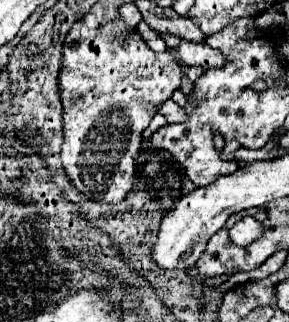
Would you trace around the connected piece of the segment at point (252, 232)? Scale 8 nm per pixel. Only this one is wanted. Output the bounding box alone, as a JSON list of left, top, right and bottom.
[230,217,262,247]

